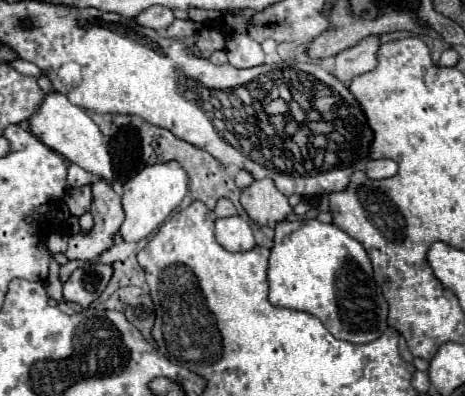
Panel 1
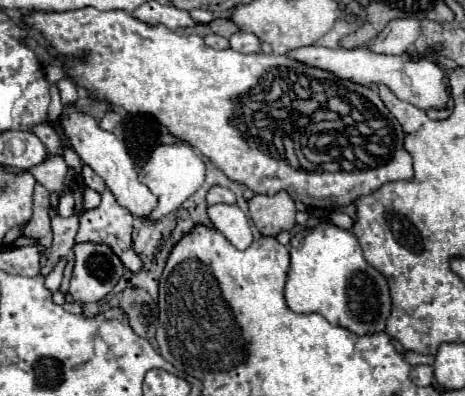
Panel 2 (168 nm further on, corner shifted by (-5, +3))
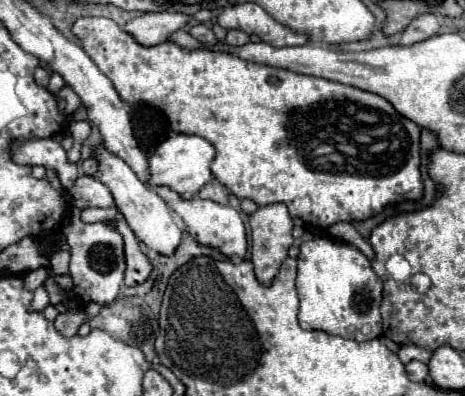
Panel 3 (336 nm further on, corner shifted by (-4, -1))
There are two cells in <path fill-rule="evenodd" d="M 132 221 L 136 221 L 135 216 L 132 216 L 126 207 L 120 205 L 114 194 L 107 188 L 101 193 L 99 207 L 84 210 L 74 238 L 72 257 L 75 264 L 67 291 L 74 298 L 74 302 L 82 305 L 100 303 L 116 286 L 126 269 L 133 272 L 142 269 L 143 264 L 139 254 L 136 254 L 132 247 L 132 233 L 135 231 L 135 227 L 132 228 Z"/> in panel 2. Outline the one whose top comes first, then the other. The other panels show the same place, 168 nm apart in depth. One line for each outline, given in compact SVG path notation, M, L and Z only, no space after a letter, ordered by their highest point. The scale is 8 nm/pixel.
M105 188L105 191L101 193L101 203L99 207L91 210L84 210L82 216L80 216L79 228L74 238L75 244L95 244L95 245L107 245L112 252L119 257L123 265L127 270L137 272L142 269L141 259L139 254L133 251L132 233L135 231L135 227L132 228L132 221L135 222L135 216L132 213L120 205L116 201L114 194Z
M75 244L75 264L67 293L80 304L100 303L126 270L107 245Z

